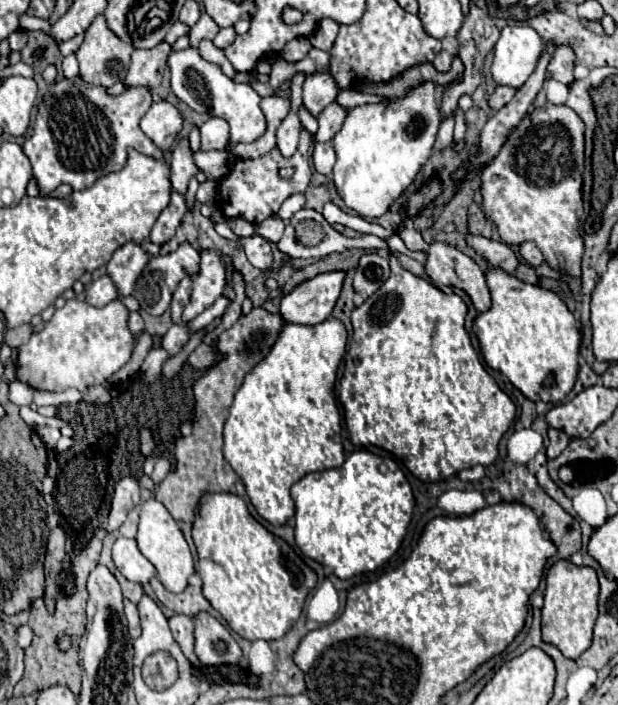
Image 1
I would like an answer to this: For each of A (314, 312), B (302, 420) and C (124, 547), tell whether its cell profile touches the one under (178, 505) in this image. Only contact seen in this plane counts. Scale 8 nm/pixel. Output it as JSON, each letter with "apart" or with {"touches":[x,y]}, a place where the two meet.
{"A":{"touches":[282,317]},"B":{"touches":[233,400]},"C":"apart"}

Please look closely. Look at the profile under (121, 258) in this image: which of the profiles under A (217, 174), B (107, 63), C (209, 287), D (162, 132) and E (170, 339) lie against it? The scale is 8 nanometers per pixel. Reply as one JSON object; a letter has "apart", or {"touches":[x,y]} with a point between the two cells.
{"A":"apart","B":"apart","C":"apart","D":"apart","E":"apart"}

